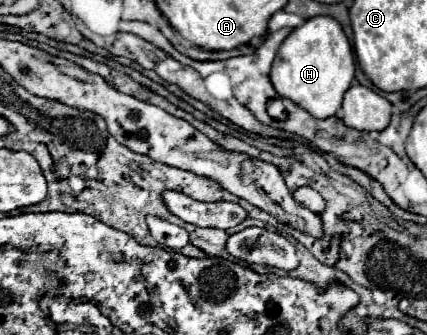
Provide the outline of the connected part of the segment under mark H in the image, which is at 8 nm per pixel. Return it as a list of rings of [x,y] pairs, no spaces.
[[[315,16],[303,26],[295,28],[281,44],[273,68],[271,82],[279,96],[293,100],[297,106],[305,108],[311,116],[323,120],[335,116],[341,108],[343,94],[349,90],[355,78],[355,56],[353,48],[331,16]]]

